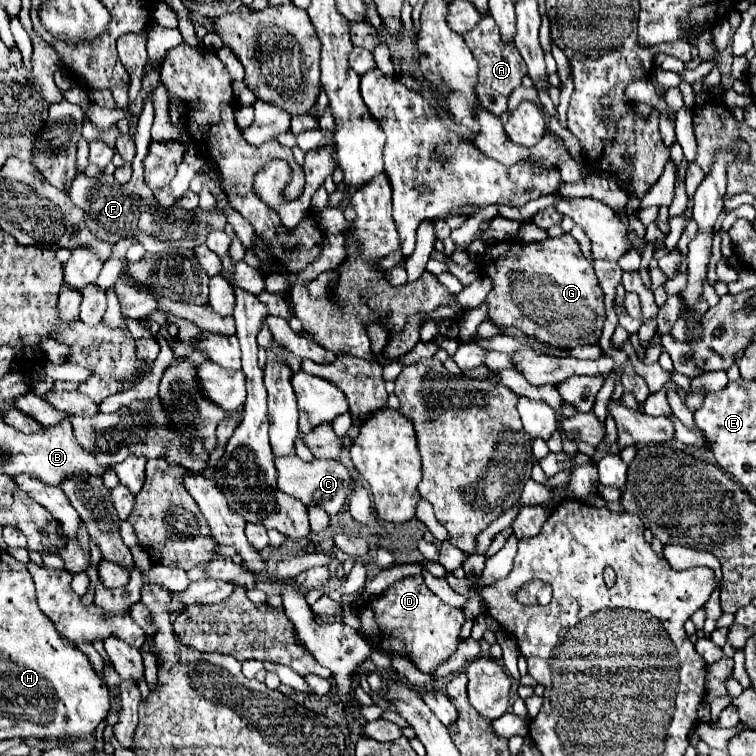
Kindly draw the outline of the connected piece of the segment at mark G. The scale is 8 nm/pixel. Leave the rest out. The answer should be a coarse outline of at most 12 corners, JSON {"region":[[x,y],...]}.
{"region":[[570,234],[490,244],[494,324],[598,344],[604,292]]}

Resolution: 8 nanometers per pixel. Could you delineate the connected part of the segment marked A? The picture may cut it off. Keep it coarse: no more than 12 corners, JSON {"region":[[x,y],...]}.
{"region":[[492,16],[466,34],[480,104],[500,116],[526,76]]}

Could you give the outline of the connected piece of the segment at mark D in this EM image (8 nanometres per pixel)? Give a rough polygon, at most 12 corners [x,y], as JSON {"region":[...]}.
{"region":[[422,576],[358,608],[376,650],[432,674],[458,648],[462,610]]}

